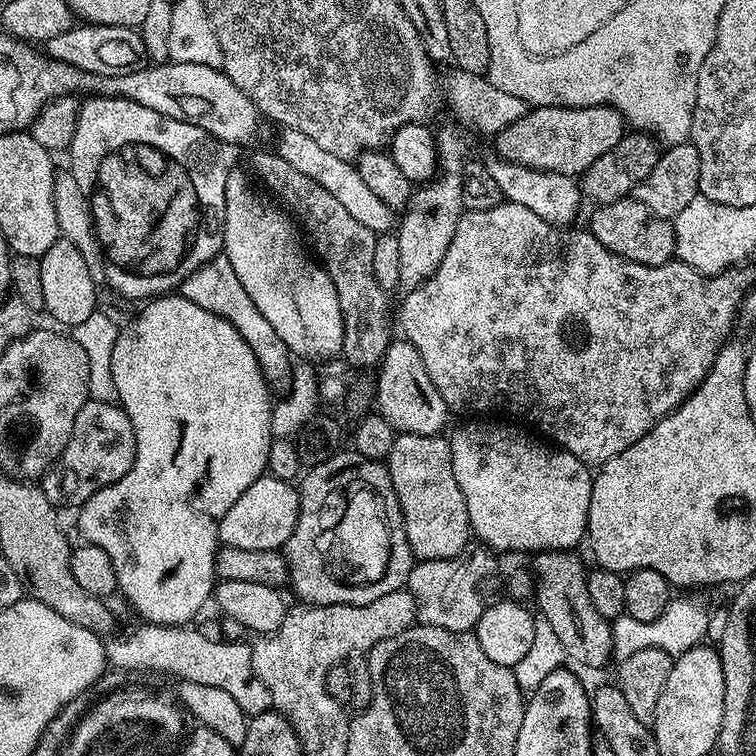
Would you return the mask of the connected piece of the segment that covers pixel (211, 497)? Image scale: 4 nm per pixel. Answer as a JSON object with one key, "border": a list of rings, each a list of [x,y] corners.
{"border":[[[165,294],[159,298],[153,299],[151,302],[145,303],[144,308],[140,312],[140,317],[133,322],[127,329],[126,327],[121,331],[118,342],[114,346],[114,362],[112,363],[112,369],[114,370],[114,386],[116,387],[116,400],[121,408],[124,409],[124,413],[130,418],[130,422],[134,426],[134,438],[136,439],[136,457],[134,462],[130,466],[130,470],[124,477],[118,482],[114,482],[110,486],[106,486],[102,490],[98,490],[92,497],[89,498],[86,503],[79,505],[78,512],[80,512],[80,532],[87,543],[94,546],[102,546],[102,550],[106,550],[106,554],[110,554],[110,562],[114,562],[114,574],[116,575],[116,587],[119,595],[124,595],[128,599],[128,604],[141,616],[142,621],[147,622],[149,625],[159,626],[184,626],[200,612],[200,607],[204,603],[209,603],[210,597],[214,592],[214,585],[217,583],[218,577],[216,575],[216,554],[218,551],[218,545],[220,544],[220,523],[222,518],[226,514],[226,510],[230,510],[230,506],[234,506],[234,502],[238,502],[238,498],[242,494],[246,494],[246,490],[250,490],[252,483],[258,479],[259,476],[265,475],[268,467],[268,455],[270,454],[270,446],[273,442],[272,435],[272,405],[274,403],[273,397],[268,397],[268,391],[270,391],[270,385],[265,380],[262,370],[258,366],[258,362],[254,358],[254,354],[250,350],[250,346],[246,346],[246,342],[242,338],[242,334],[238,334],[238,330],[234,330],[234,326],[230,322],[226,322],[222,318],[218,318],[214,314],[210,314],[206,310],[202,310],[202,306],[194,306],[194,302],[184,299],[179,294]]]}

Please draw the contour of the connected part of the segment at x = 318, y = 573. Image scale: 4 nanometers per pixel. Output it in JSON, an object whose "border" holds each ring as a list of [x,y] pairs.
{"border":[[[341,450],[326,462],[307,469],[299,481],[298,491],[298,522],[288,539],[286,555],[292,575],[290,588],[304,599],[301,601],[305,605],[365,604],[382,598],[382,594],[401,591],[407,585],[414,555],[387,463],[366,458],[355,450]]]}

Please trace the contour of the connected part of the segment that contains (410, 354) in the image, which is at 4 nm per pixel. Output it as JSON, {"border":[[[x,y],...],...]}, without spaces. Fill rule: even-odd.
{"border":[[[403,338],[393,339],[380,360],[378,371],[380,373],[376,376],[374,404],[380,407],[377,408],[379,415],[384,416],[386,422],[390,422],[390,426],[395,428],[397,433],[409,432],[410,434],[435,436],[445,431],[444,423],[450,419],[448,407],[442,394],[438,394],[438,386],[434,386],[434,382],[430,382],[430,374],[426,374],[426,366],[422,363],[422,354],[418,354],[418,350],[410,341]]]}

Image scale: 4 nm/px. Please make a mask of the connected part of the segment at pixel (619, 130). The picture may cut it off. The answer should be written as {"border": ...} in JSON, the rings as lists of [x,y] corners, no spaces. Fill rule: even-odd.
{"border":[[[599,104],[593,108],[533,107],[514,128],[502,130],[494,144],[503,159],[543,172],[563,172],[579,178],[602,154],[614,150],[626,135],[626,121],[617,108]]]}

